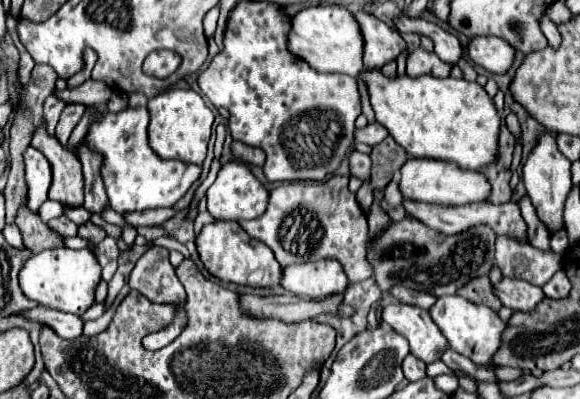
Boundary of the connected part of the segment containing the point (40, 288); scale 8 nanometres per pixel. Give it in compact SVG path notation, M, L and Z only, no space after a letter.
M49 248L33 254L19 272L21 292L45 308L83 314L95 302L95 286L101 280L101 266L93 252L71 248Z

